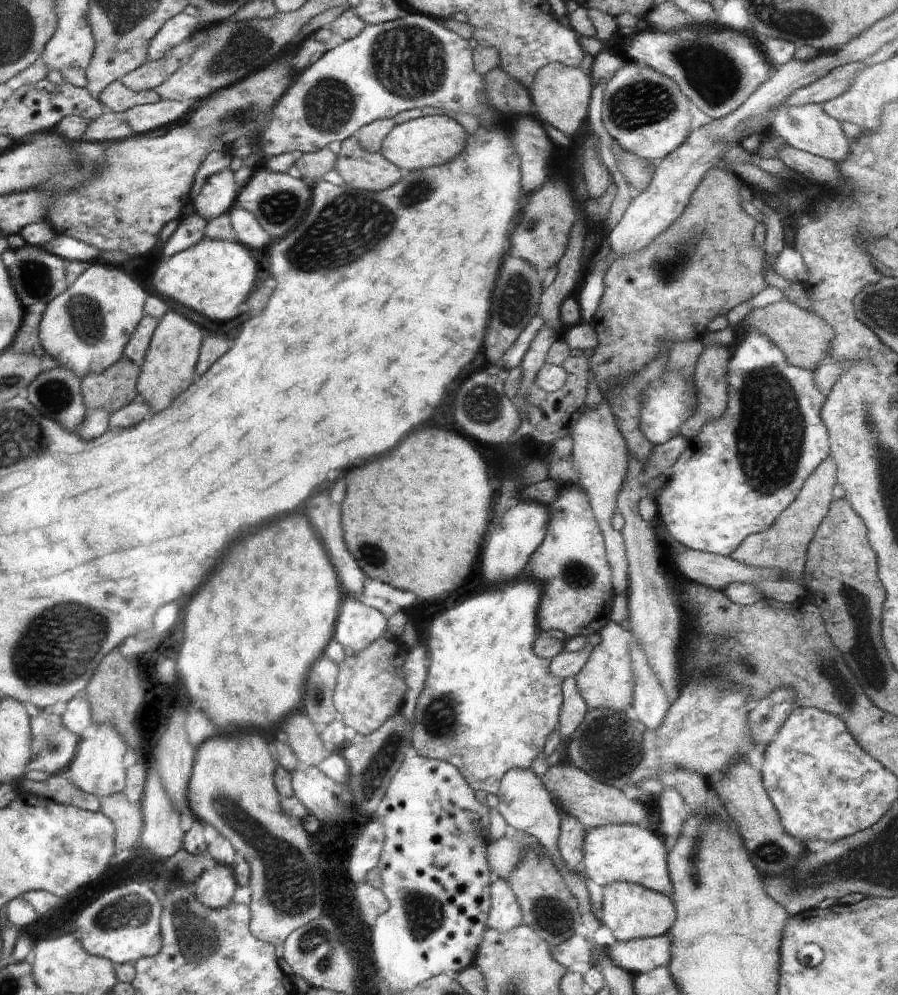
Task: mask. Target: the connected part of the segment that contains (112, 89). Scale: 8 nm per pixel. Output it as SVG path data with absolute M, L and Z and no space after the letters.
M114 81L99 94L99 101L115 113L126 112L134 106L158 102L161 98L155 89L133 91L125 83Z

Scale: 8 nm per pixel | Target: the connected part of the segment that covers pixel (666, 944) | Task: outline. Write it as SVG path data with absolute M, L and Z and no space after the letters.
M668 934L634 938L630 942L616 940L608 946L610 960L629 973L636 975L650 972L658 966L668 966L672 941Z

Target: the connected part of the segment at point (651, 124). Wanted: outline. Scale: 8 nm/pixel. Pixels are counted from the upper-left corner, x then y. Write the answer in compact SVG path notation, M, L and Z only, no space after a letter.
M628 60L626 66L620 70L605 84L601 119L606 132L614 138L614 142L625 151L630 151L647 161L659 162L666 158L670 152L674 152L688 138L694 130L691 127L693 112L695 111L691 101L684 96L676 82L670 77L656 72L651 67L641 67L640 63Z

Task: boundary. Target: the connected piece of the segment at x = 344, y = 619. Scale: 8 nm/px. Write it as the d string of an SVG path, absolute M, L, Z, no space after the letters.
M342 596L340 606L333 639L338 640L344 650L360 652L386 632L386 618L378 610L354 600L354 596L346 596L346 600Z

